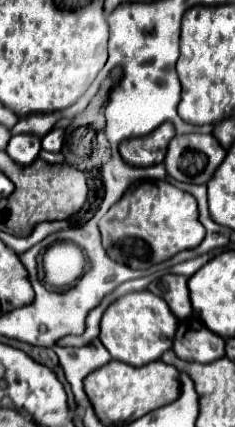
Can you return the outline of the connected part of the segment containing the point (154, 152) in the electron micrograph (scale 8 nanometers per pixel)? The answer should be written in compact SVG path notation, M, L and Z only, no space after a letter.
M171 123L159 125L153 133L137 139L127 139L119 145L119 153L125 163L135 167L157 165L165 159L167 145L175 137L175 129Z

